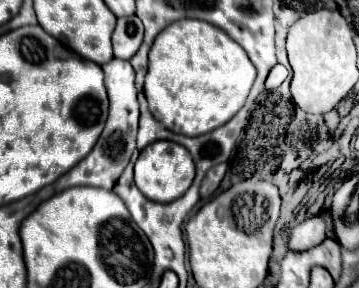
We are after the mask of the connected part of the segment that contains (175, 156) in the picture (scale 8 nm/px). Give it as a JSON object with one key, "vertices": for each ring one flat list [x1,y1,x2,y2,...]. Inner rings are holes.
{"vertices":[[167,140,153,142,141,150,135,162,135,184,153,202,177,200,179,196,187,192,193,178,195,178,195,164,193,164,191,154,187,152,187,148,175,142,167,142]]}

